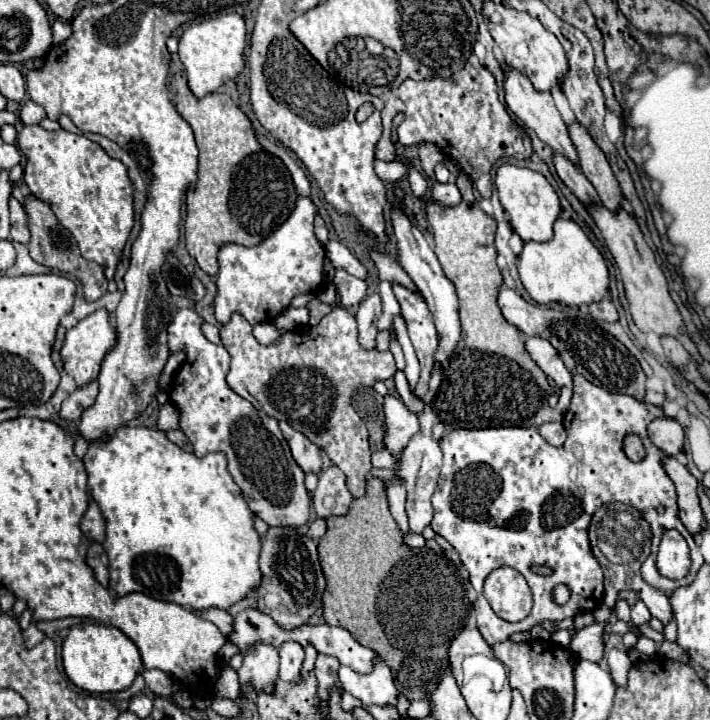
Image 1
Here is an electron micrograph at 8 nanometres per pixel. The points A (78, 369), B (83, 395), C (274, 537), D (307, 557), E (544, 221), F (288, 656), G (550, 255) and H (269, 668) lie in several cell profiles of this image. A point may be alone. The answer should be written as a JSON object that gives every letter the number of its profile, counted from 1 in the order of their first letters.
{"A":1,"B":2,"C":3,"D":3,"E":4,"F":5,"G":6,"H":7}

